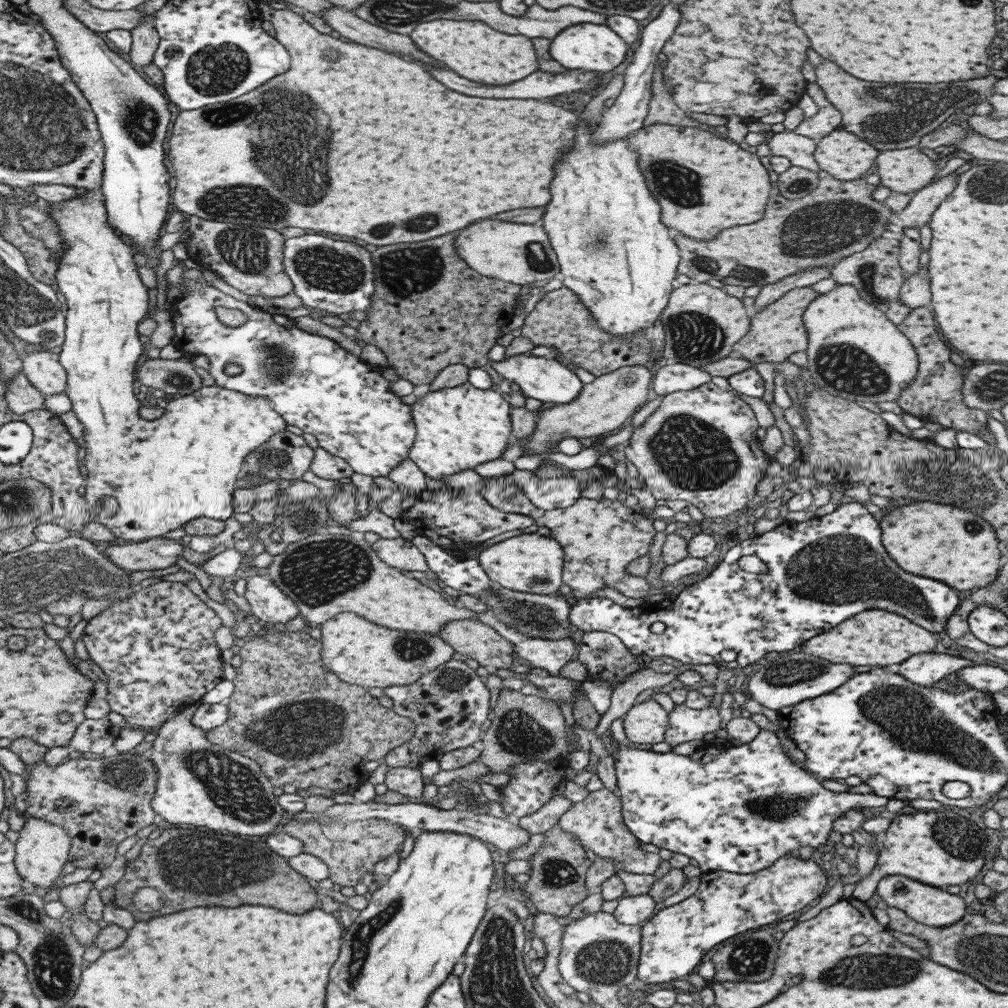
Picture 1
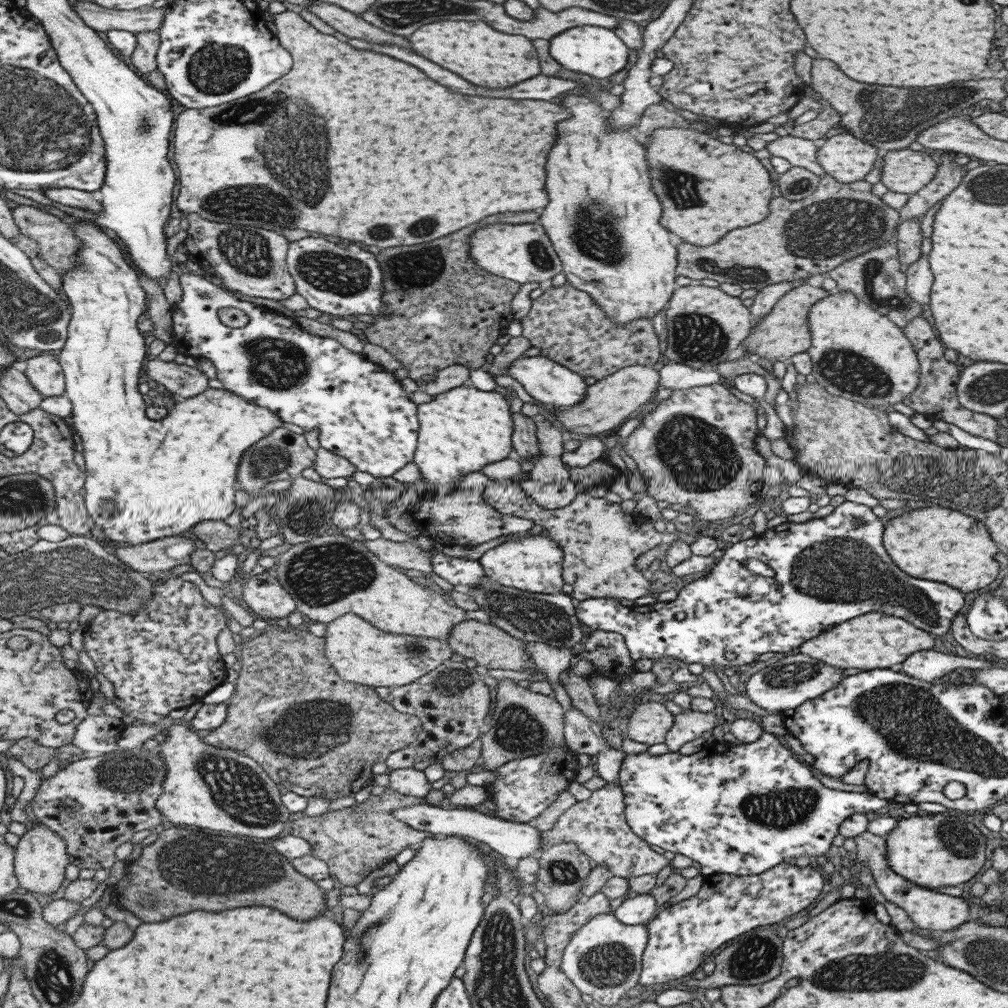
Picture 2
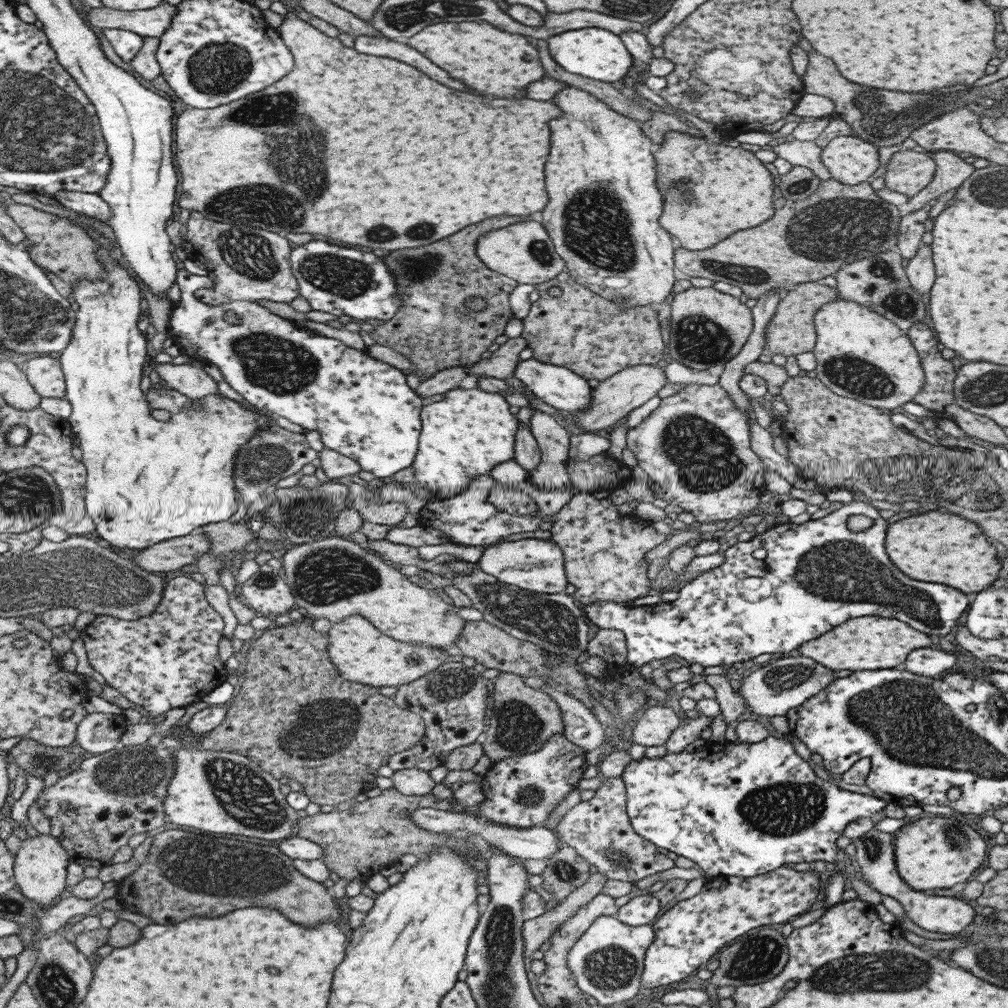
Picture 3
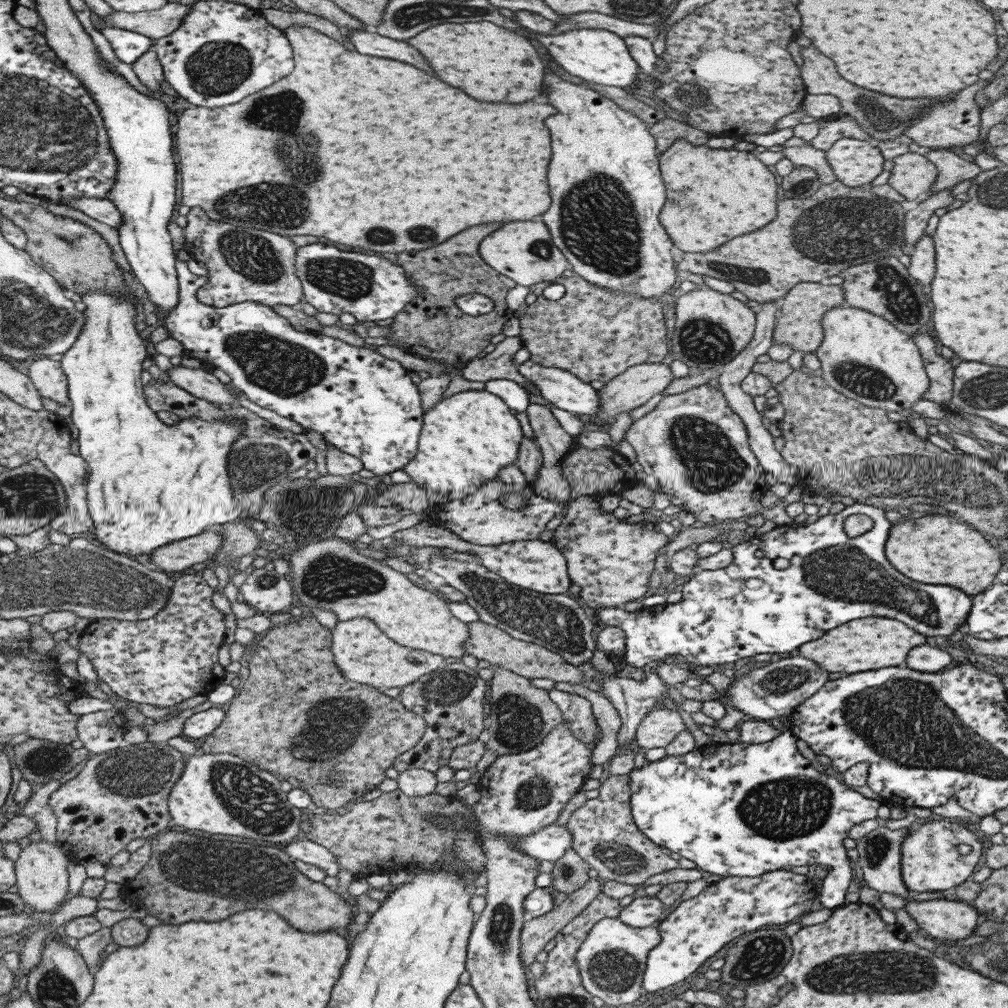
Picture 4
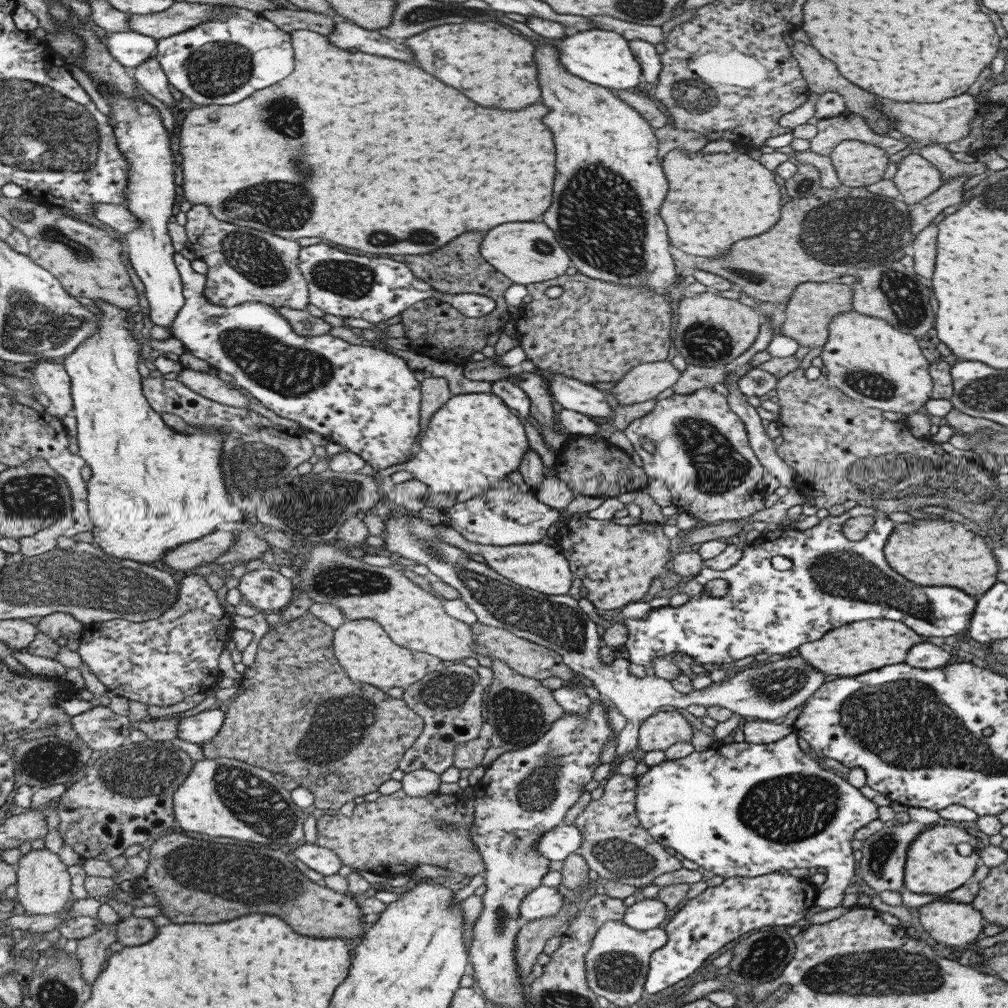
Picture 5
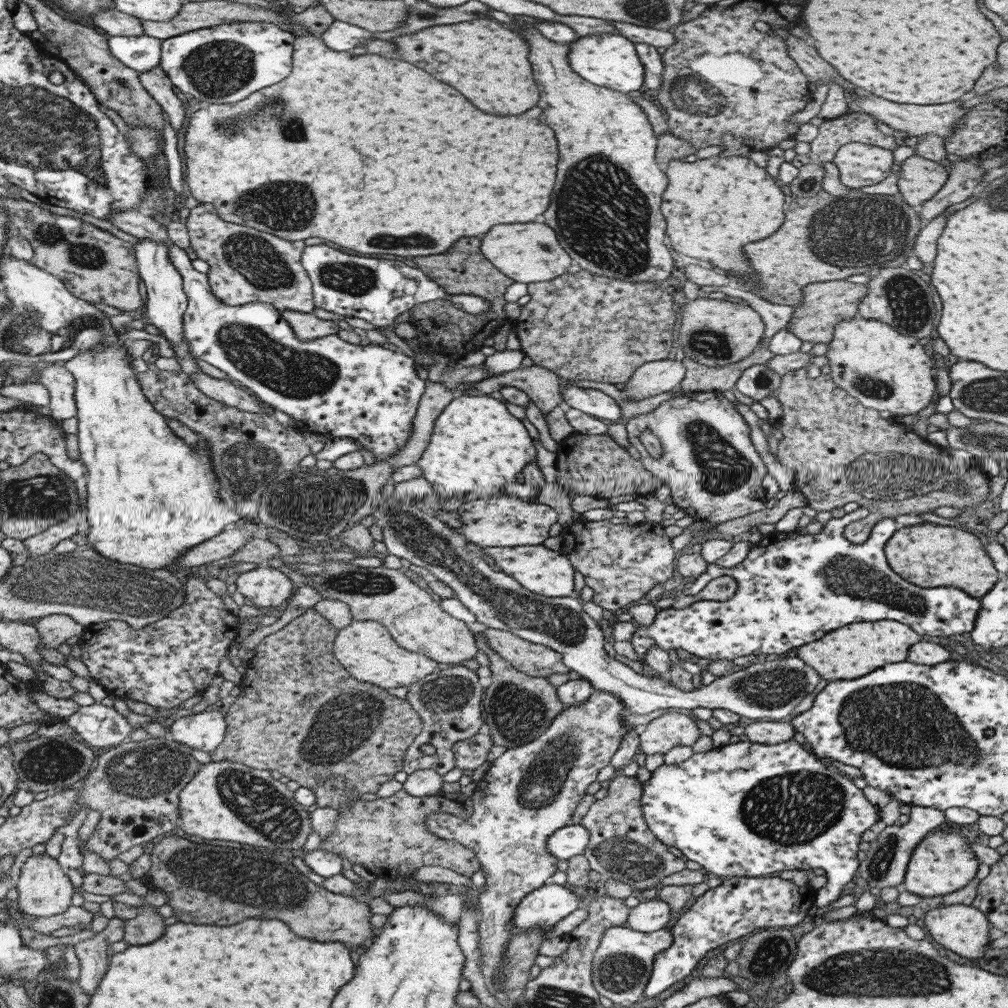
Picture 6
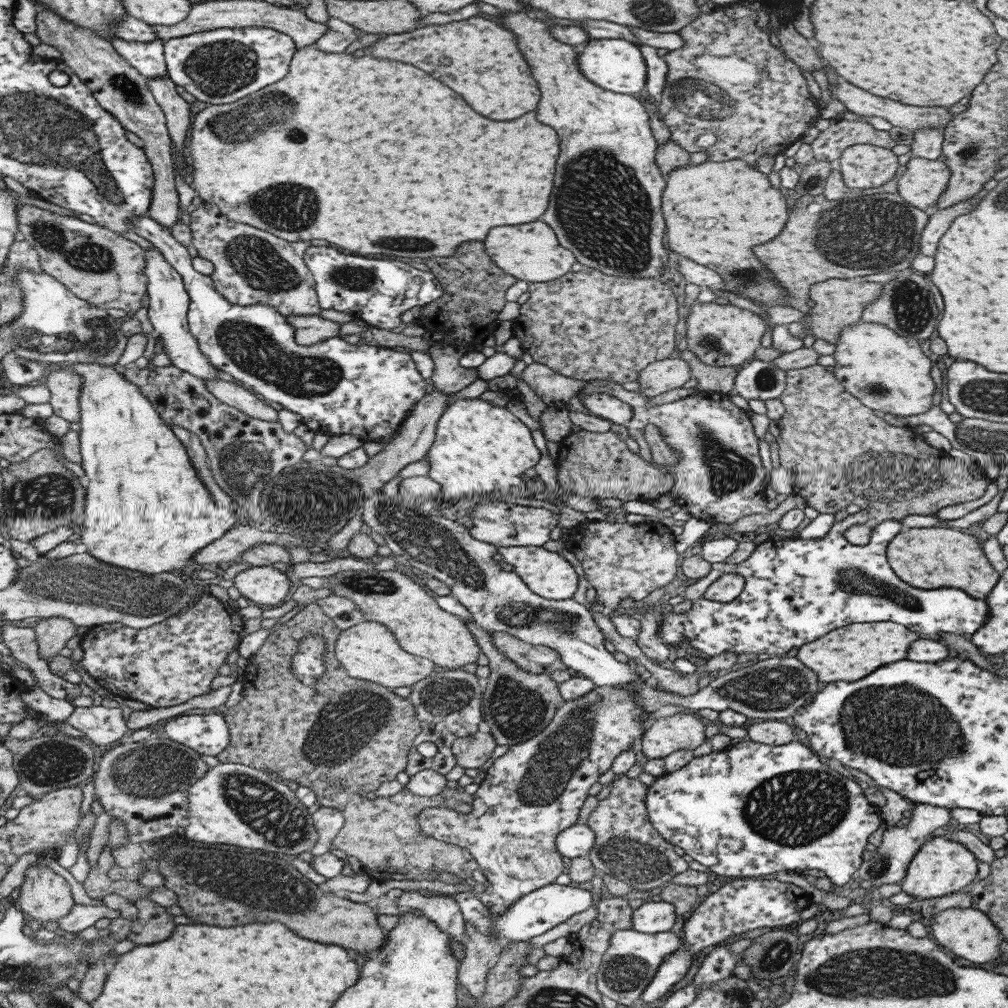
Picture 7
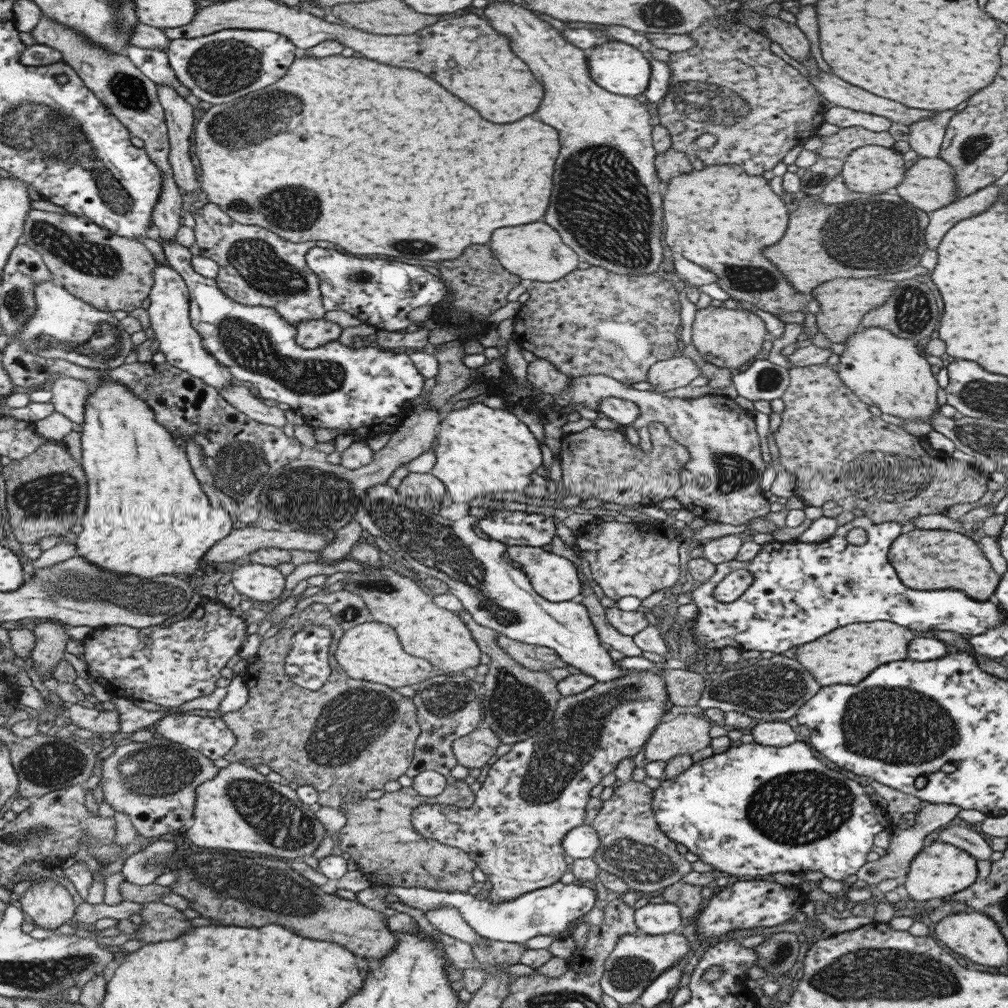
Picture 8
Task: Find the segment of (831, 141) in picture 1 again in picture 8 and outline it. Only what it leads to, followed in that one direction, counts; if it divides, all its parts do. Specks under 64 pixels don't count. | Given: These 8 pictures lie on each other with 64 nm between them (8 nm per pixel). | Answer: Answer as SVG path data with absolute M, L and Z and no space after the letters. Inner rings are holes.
M867 145L851 150L842 159L844 185L859 194L885 193L901 182L905 168L901 154L890 148Z

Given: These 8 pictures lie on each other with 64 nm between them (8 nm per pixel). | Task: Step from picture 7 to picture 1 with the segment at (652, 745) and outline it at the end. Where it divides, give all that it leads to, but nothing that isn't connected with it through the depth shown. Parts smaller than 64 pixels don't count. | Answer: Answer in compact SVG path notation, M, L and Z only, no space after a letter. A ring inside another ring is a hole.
M652 699L634 703L622 716L626 738L634 744L655 744L664 739L667 712Z

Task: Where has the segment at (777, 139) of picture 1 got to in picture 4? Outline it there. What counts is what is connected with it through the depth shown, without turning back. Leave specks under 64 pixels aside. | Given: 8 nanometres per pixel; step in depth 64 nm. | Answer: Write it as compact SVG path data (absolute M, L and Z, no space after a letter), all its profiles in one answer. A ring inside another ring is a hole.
M809 142L801 143L799 146L777 148L783 153L785 159L794 166L807 166L812 168L819 179L820 184L829 184L836 180L833 171L829 168L822 150L817 150Z

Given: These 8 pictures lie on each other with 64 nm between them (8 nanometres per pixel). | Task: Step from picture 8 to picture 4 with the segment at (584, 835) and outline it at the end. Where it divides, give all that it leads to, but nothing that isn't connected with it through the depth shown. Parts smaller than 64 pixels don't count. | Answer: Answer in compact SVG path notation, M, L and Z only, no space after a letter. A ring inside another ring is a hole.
M551 825L525 838L520 838L515 844L515 849L531 858L553 862L561 858L565 850L571 849L571 844L573 844L573 839L567 829L563 826Z

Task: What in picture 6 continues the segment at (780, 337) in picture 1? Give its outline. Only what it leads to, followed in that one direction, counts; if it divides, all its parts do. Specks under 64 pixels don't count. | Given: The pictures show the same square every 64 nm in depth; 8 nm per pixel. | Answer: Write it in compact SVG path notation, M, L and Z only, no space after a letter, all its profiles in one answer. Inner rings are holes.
M845 279L827 282L812 282L802 288L802 301L793 309L786 324L787 332L797 339L811 344L828 344L833 338L833 326L840 320L857 316L857 303L866 293L864 284L849 283Z

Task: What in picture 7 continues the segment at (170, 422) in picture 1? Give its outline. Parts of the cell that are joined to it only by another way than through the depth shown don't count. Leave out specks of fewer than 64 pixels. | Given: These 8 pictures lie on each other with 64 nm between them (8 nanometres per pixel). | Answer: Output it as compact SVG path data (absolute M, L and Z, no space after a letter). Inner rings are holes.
M77 362L70 366L81 378L78 440L86 486L81 544L85 544L86 551L97 560L140 573L159 574L191 565L192 556L199 549L237 525L237 517L232 510L223 511L213 502L211 493L197 478L186 448L157 416L137 386L127 382L115 366Z

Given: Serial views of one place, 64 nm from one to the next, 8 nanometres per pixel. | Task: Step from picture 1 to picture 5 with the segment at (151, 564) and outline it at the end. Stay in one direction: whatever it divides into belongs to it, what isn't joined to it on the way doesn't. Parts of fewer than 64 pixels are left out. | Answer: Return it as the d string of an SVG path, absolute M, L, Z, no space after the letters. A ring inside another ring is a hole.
M215 529L201 538L171 547L160 561L173 570L182 571L199 566L201 561L212 562L232 545L234 534L235 531Z

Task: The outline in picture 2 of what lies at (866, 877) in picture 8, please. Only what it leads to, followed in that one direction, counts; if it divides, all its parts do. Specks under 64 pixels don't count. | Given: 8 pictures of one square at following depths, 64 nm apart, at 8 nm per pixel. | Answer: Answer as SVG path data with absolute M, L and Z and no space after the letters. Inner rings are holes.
M863 831L857 837L853 837L853 841L855 843L856 859L862 867L869 868L871 878L873 878L879 892L886 901L902 908L918 928L925 928L928 931L953 930L969 920L969 907L961 897L937 893L933 889L914 885L912 882L905 881L905 878L893 873L885 860L885 837Z

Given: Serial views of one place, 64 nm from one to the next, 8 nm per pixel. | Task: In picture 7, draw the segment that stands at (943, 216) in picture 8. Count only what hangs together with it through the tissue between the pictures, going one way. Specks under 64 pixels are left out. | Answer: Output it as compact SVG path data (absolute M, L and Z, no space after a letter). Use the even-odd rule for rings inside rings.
M981 189L971 198L962 200L950 207L939 208L934 213L930 213L919 237L919 252L923 256L933 256L935 254L935 244L946 231L949 223L957 215L970 211L985 195L988 195L987 191Z

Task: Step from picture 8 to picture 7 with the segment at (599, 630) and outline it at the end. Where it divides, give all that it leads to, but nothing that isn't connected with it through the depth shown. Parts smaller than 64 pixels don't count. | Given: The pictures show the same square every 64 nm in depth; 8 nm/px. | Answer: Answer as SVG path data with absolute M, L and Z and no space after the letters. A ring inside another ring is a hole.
M602 612L591 613L591 618L597 625L597 628L602 632L602 636L605 638L604 640L613 646L613 650L625 654L625 656L636 660L639 664L645 664L651 680L655 681L655 684L660 689L683 696L689 696L691 693L699 690L699 686L697 685L698 673L686 674L685 677L685 675L677 675L675 671L671 671L670 669L655 665L651 661L646 661L646 656L637 647L634 638L619 636L613 623L605 618Z

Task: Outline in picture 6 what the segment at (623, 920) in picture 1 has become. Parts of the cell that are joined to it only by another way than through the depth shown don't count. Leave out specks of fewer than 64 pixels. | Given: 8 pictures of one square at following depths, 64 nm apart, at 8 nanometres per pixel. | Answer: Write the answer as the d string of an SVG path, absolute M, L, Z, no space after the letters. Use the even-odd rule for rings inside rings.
M647 899L628 910L626 926L640 933L666 929L670 926L670 908L662 900Z

